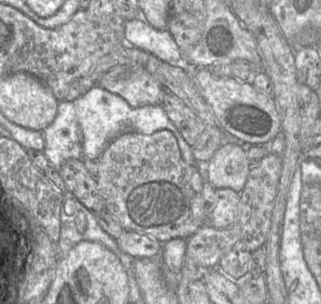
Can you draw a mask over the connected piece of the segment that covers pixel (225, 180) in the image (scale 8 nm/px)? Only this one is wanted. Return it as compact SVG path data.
M224 142L206 163L206 181L216 189L230 188L241 193L250 169L247 147Z

